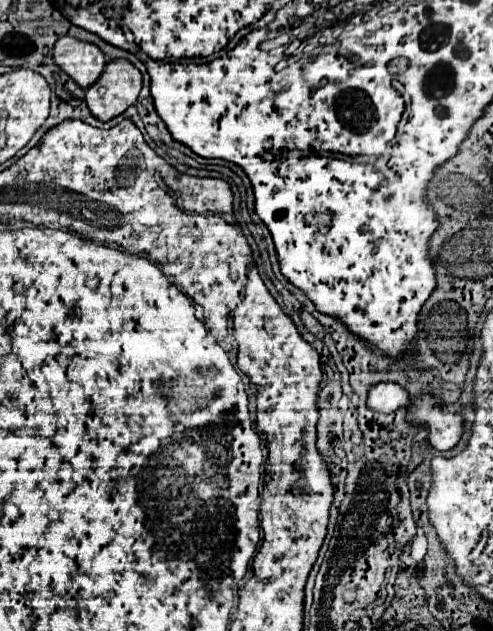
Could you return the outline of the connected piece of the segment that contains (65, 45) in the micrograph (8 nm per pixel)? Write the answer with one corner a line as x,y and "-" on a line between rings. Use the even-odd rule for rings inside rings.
61,36
53,48
55,64
69,74
81,88
91,86
103,72
107,60
99,46
81,42
73,36

